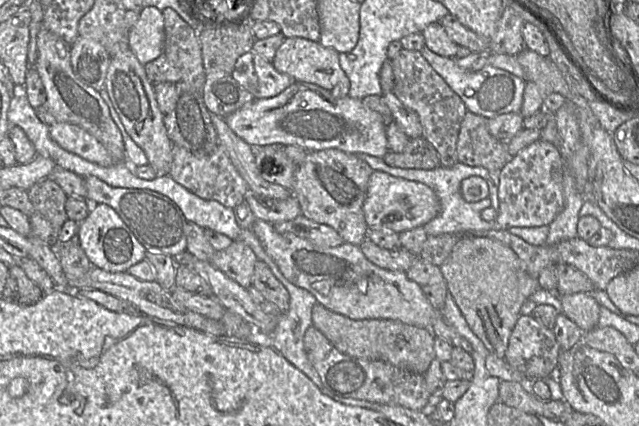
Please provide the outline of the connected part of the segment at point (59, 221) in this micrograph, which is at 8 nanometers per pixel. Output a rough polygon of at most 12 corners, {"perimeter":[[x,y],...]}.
{"perimeter":[[51,178],[28,190],[31,235],[56,248],[68,198]]}

